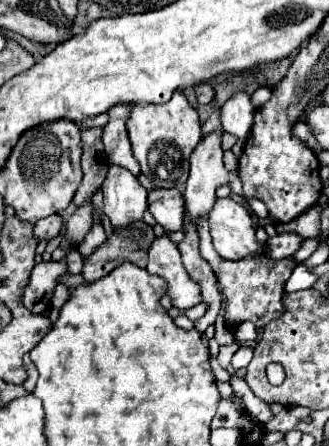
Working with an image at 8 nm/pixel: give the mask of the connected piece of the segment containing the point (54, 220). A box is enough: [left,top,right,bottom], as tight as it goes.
[33,214,63,240]

